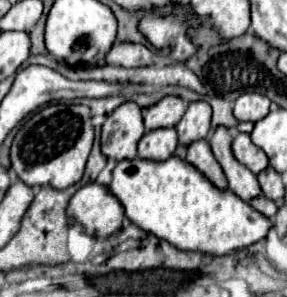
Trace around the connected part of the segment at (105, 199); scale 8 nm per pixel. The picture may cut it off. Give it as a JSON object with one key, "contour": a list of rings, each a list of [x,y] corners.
{"contour":[[[90,183],[70,199],[68,217],[92,237],[110,237],[122,227],[124,209],[106,187]]]}

